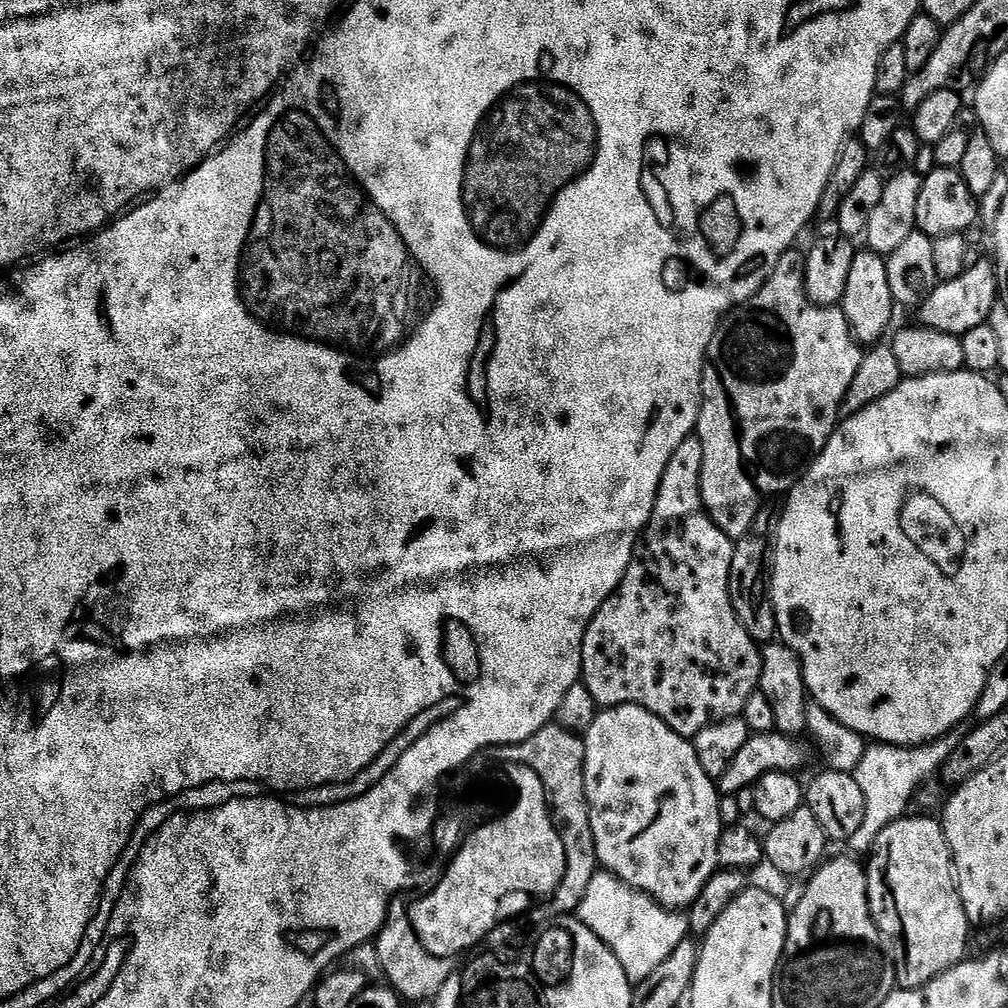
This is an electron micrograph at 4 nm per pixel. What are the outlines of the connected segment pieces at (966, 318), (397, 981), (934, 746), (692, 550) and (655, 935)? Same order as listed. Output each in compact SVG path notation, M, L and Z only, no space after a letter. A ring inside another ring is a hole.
M988 258L975 264L976 261L965 268L964 273L958 278L937 283L924 297L918 308L919 323L923 327L938 330L942 334L962 337L970 330L974 330L974 326L989 323L998 304L996 265Z
M403 899L393 900L388 908L388 916L380 927L374 940L376 957L380 963L379 971L384 972L387 983L401 1001L428 1000L435 1001L436 996L446 986L446 982L452 977L454 971L453 961L447 956L435 956L422 946L418 934L412 925L412 919L408 917L409 905L403 904Z
M959 731L947 732L941 740L931 740L928 744L914 744L911 748L903 748L897 744L872 742L865 747L862 762L858 762L854 773L862 798L866 800L866 814L862 817L862 826L858 826L858 834L846 841L847 847L856 852L871 853L874 842L890 822L902 819L909 811L908 803L925 787L931 776L939 773L941 766L958 750L962 736Z
M693 434L688 436L674 450L670 457L670 462L666 462L666 474L662 474L662 482L658 486L658 494L654 502L654 510L648 519L648 525L644 528L644 533L636 541L636 549L632 552L632 561L622 578L622 582L616 587L616 592L602 602L602 606L594 614L590 626L584 635L582 642L582 666L580 674L582 683L590 694L594 694L594 702L601 709L617 708L623 704L637 704L646 710L650 710L670 730L674 730L679 736L695 738L706 726L716 724L720 720L730 720L739 717L744 711L746 702L760 687L760 675L762 674L762 652L756 641L746 634L744 627L738 622L734 614L734 606L730 602L730 562L734 558L734 541L725 534L708 516L708 511L704 509L704 499L700 489L700 479L702 478L702 442L700 437Z
M603 870L597 871L594 882L590 882L590 890L586 890L586 898L582 898L578 909L578 918L616 955L618 962L622 962L622 970L626 970L633 982L650 978L655 968L670 958L674 946L690 932L683 911L664 908L645 892L623 884L617 876Z

